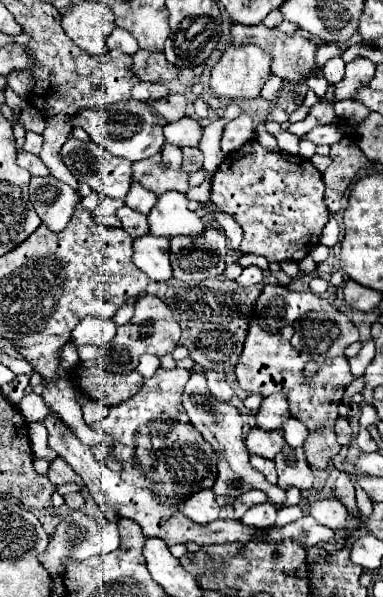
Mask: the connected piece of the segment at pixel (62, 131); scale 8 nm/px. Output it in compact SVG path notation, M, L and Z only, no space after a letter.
M55 116L55 118L49 118L45 120L47 126L45 126L45 132L43 132L43 138L45 138L45 144L43 144L43 150L41 150L41 160L47 164L51 176L55 176L57 180L69 184L71 188L77 190L77 180L73 178L73 174L67 170L67 166L63 164L61 160L61 146L65 144L65 140L69 138L73 126L69 122L69 116Z

